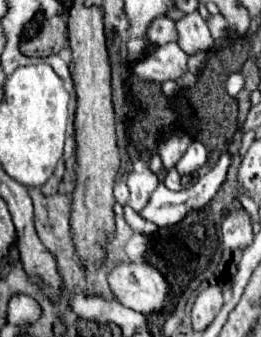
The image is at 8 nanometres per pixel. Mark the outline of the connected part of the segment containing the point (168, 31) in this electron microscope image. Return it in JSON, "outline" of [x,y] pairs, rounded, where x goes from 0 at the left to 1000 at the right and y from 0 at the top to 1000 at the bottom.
{"outline":[[[640,47],[602,53],[571,77],[571,95],[563,95],[571,125],[594,131],[594,136],[625,136],[640,125],[678,125],[678,107],[686,107],[686,95],[670,95],[670,65],[655,53],[640,53]]]}

